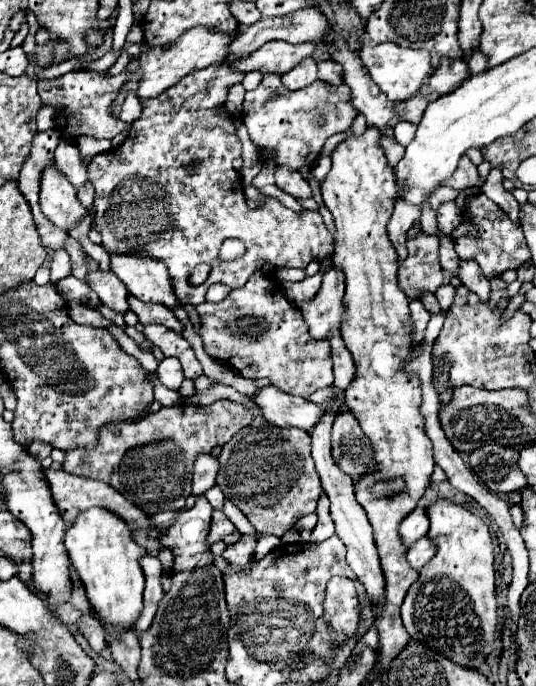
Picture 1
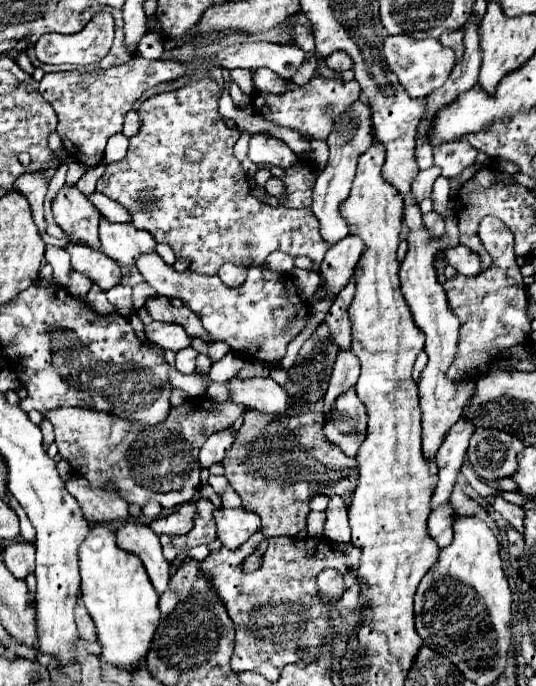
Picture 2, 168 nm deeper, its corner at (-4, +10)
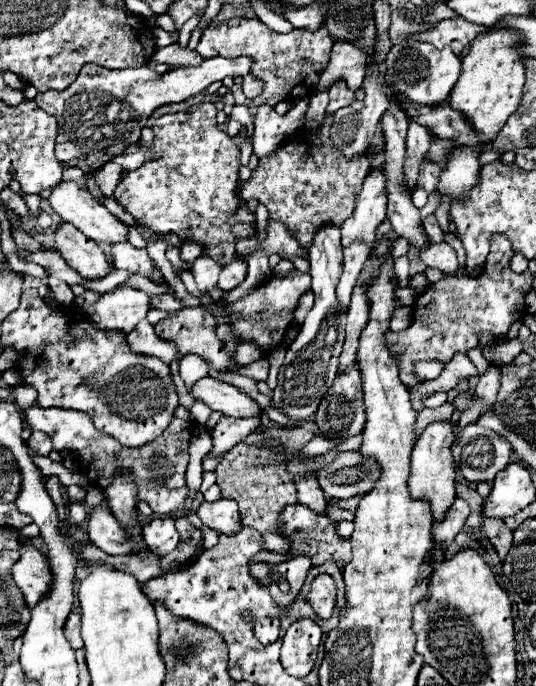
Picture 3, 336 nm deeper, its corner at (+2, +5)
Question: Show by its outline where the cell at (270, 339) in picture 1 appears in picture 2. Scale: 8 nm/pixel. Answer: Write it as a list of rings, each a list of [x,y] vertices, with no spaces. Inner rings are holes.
[[[145,254],[137,260],[137,270],[149,286],[161,296],[181,298],[199,318],[209,332],[211,342],[225,342],[233,352],[247,354],[265,364],[279,364],[287,352],[289,342],[299,336],[309,324],[309,308],[297,294],[295,282],[279,272],[267,268],[249,268],[247,280],[239,288],[227,288],[219,276],[177,274],[167,266],[159,254]]]

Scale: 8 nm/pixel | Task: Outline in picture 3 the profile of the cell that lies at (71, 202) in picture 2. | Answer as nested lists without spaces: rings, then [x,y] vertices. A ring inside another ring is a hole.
[[[61,225],[55,247],[67,265],[85,279],[101,279],[111,271],[111,263],[107,261],[103,249],[73,225]]]

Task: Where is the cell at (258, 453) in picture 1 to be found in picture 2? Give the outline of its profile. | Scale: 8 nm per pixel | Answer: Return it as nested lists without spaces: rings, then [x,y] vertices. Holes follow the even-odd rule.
[[[247,410],[243,424],[257,424],[257,438],[251,442],[237,438],[233,442],[223,460],[225,478],[241,496],[243,508],[261,518],[263,536],[297,536],[305,528],[305,518],[311,512],[309,500],[315,494],[343,496],[355,490],[355,458],[345,456],[335,444],[325,440],[321,412],[267,416]]]

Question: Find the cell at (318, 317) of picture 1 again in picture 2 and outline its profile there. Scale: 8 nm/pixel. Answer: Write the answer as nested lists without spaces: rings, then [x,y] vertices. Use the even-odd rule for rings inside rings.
[[[345,236],[325,254],[319,268],[323,278],[323,298],[335,298],[347,286],[355,268],[355,260],[359,260],[361,252],[363,242],[357,236]]]

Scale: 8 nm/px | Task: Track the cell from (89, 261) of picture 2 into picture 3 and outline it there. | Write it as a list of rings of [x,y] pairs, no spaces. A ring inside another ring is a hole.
[[[35,251],[35,253],[27,253],[25,261],[33,261],[37,265],[41,265],[51,277],[57,277],[57,279],[69,283],[69,285],[73,285],[73,283],[85,285],[87,283],[75,269],[71,269],[65,263],[65,259],[57,251]]]

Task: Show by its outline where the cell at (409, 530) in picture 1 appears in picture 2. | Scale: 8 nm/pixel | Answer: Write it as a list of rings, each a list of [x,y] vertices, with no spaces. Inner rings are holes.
[[[459,420],[445,436],[445,440],[435,456],[435,462],[439,466],[439,482],[437,482],[437,488],[431,498],[431,510],[449,502],[449,496],[451,496],[453,484],[457,480],[459,468],[465,460],[465,452],[467,452],[469,438],[471,438],[473,430],[475,428],[469,422]]]

